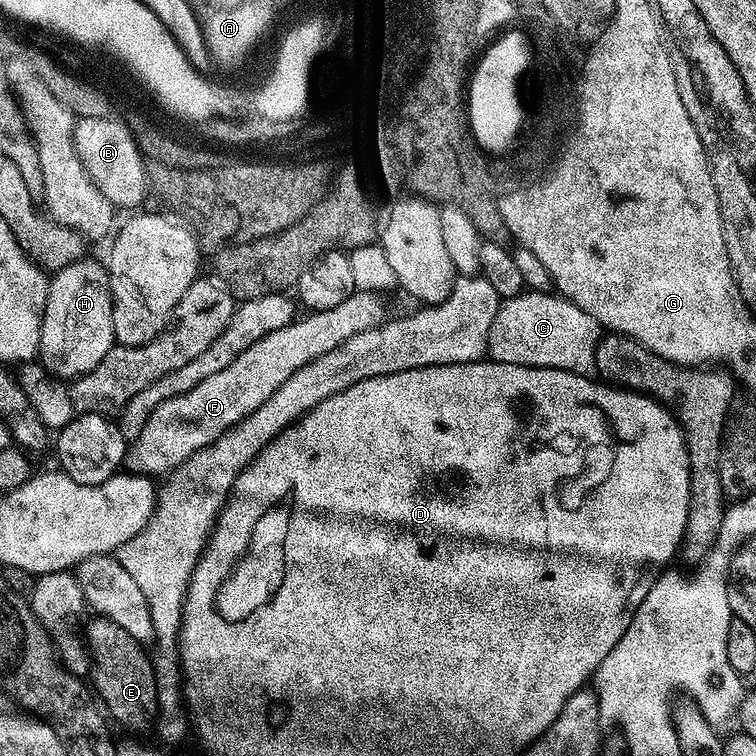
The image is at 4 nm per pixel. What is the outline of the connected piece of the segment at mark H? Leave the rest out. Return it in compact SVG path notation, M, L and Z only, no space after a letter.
M88 259L70 262L48 281L38 360L56 378L85 376L116 344L108 269L101 261Z

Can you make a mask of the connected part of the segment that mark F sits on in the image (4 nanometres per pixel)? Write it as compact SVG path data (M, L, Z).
M357 290L339 306L321 312L309 311L304 314L308 316L301 320L300 317L293 319L292 323L282 326L282 330L274 330L254 342L254 346L246 346L246 350L242 350L234 362L226 366L226 370L218 370L218 374L202 378L194 390L166 398L166 402L159 404L150 418L146 418L138 438L125 447L123 467L133 476L149 478L163 477L173 472L178 465L186 462L186 458L190 458L190 454L202 450L258 406L262 406L266 398L270 398L270 394L274 394L274 390L286 378L290 378L294 370L334 350L334 346L354 333L370 330L381 323L386 313L380 300L377 293Z

